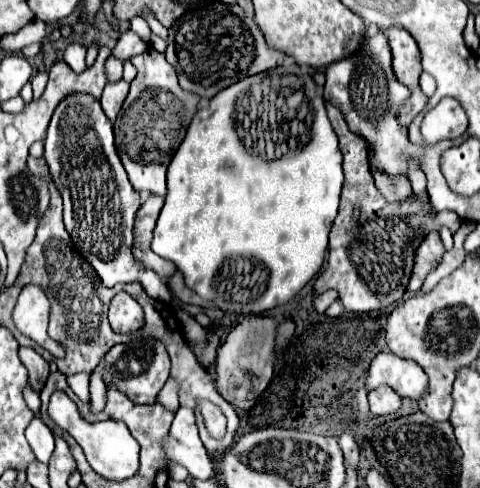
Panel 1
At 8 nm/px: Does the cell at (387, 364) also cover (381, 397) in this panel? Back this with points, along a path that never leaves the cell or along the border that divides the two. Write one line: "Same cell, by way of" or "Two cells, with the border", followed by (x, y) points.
Two cells, with the border (371, 391), (376, 390), (376, 388), (379, 388), (380, 386), (386, 385), (390, 388), (393, 388), (400, 396), (403, 397)

